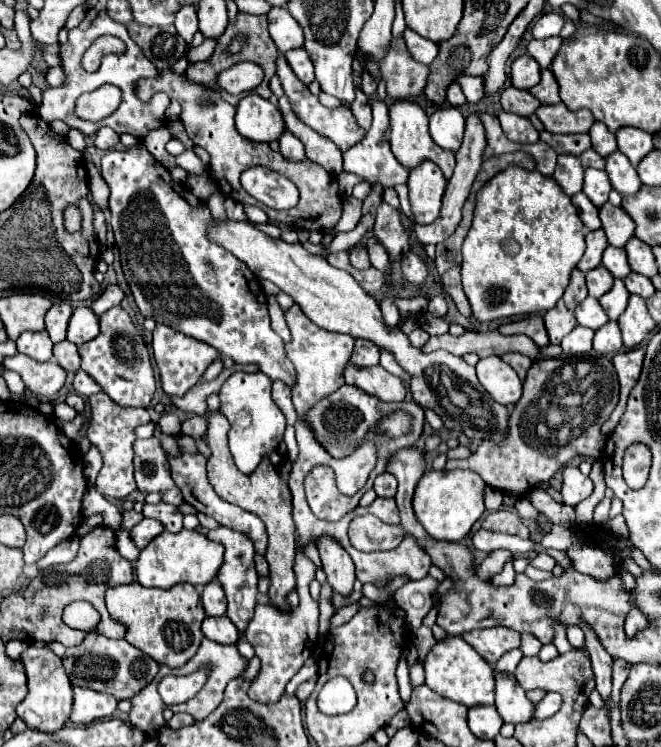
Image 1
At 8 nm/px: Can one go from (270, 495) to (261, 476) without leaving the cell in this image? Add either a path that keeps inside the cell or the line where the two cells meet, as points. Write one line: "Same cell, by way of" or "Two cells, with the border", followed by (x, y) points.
Same cell, by way of (261, 488)

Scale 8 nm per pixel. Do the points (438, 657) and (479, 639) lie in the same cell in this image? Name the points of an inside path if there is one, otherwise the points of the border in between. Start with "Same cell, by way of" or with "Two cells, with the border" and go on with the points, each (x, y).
Two cells, with the border (462, 636), (463, 640), (469, 646), (472, 646), (485, 662), (494, 667)

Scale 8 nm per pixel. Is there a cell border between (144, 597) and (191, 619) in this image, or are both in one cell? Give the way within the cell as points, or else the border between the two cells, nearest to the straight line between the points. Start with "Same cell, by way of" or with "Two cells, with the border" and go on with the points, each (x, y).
Same cell, by way of (153, 591)

